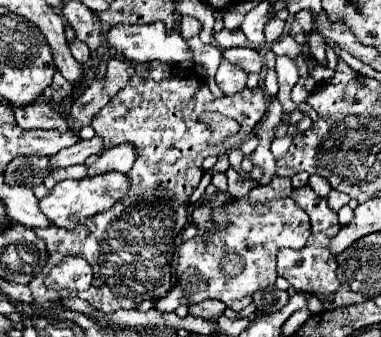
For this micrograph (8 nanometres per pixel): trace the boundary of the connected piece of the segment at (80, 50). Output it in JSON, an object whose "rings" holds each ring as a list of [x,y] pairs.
{"rings":[[[73,40],[73,42],[69,42],[69,48],[71,48],[71,54],[73,54],[73,58],[75,58],[77,62],[85,64],[85,62],[91,60],[91,52],[89,52],[89,48],[87,48],[81,40]]]}

